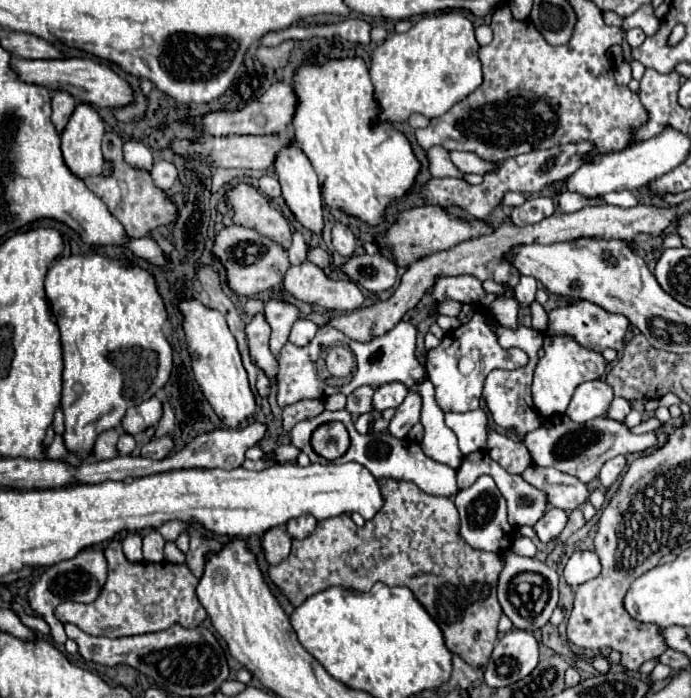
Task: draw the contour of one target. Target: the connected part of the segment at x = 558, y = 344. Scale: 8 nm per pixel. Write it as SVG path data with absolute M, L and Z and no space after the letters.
M545 335L543 349L545 349L545 357L539 359L535 369L535 379L533 379L533 401L539 413L543 413L545 417L551 417L551 415L565 413L577 385L589 379L601 379L609 363L599 351L579 345L569 335Z

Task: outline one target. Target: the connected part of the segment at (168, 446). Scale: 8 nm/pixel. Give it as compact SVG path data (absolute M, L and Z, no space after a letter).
M159 437L159 439L151 439L143 449L141 449L141 455L145 457L151 457L151 459L163 459L171 453L175 441L173 437Z

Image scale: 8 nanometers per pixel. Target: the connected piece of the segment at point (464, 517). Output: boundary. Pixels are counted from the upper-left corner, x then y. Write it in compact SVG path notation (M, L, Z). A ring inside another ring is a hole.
M481 475L471 487L461 489L455 495L455 505L457 505L459 515L461 515L461 537L471 547L499 553L503 547L513 543L515 529L507 521L507 501L501 495L501 491L497 489L493 477Z

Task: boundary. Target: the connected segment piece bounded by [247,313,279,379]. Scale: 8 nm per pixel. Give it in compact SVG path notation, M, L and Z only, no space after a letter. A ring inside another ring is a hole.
M257 313L247 325L249 349L251 349L251 357L255 359L255 363L273 379L277 375L279 365L277 365L277 357L269 349L269 335L271 335L271 327L265 315Z

